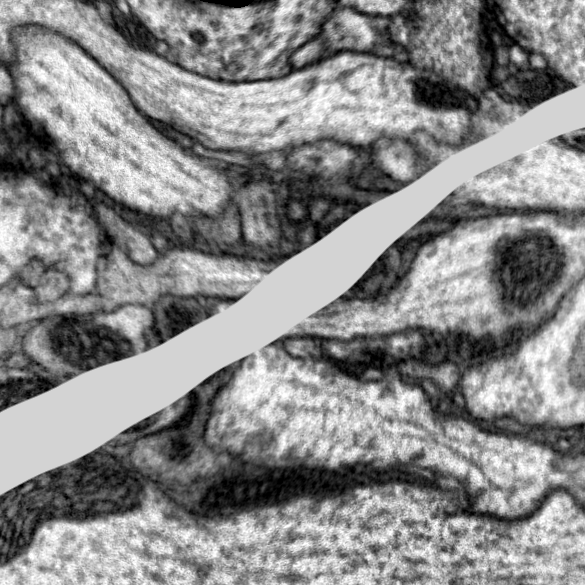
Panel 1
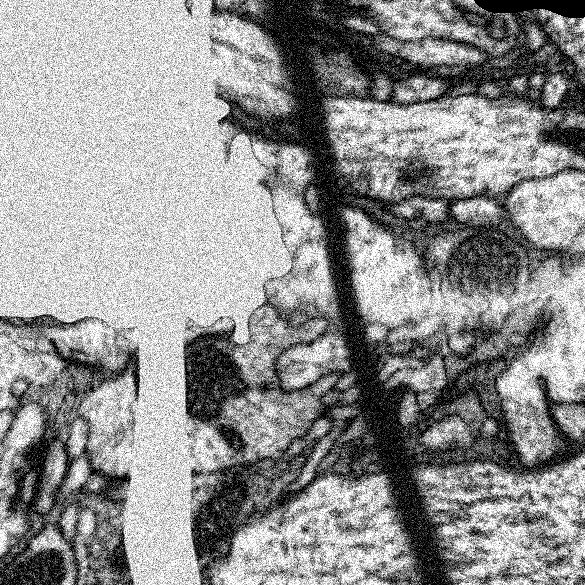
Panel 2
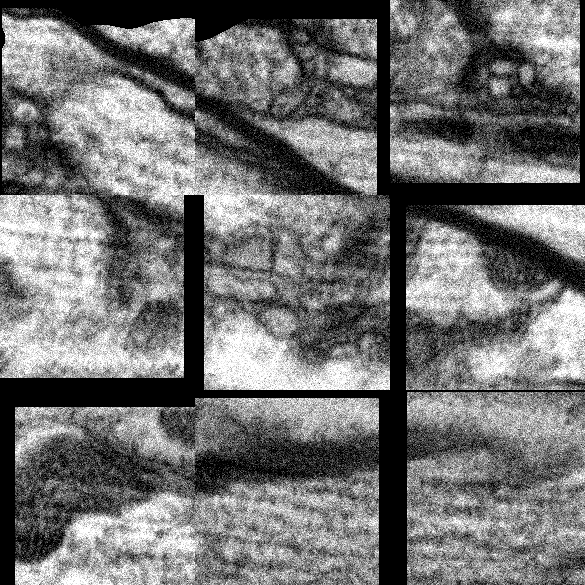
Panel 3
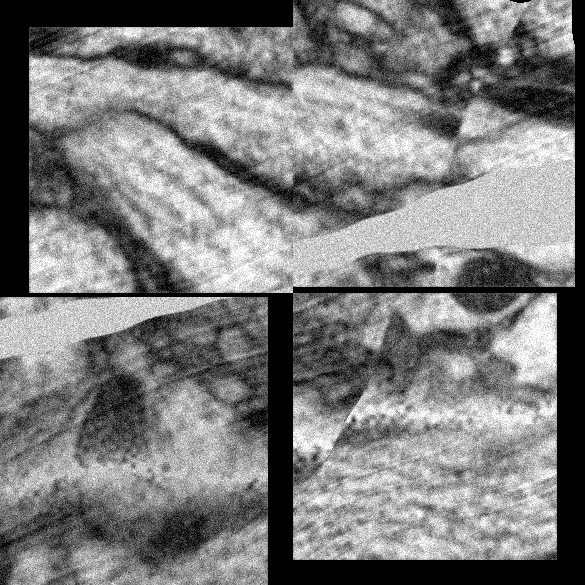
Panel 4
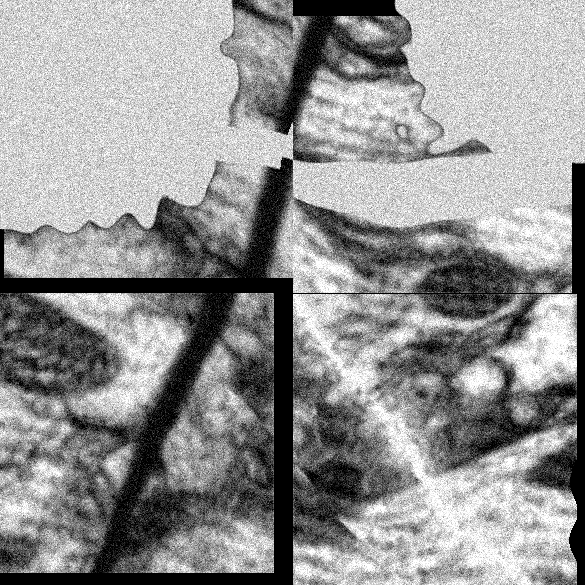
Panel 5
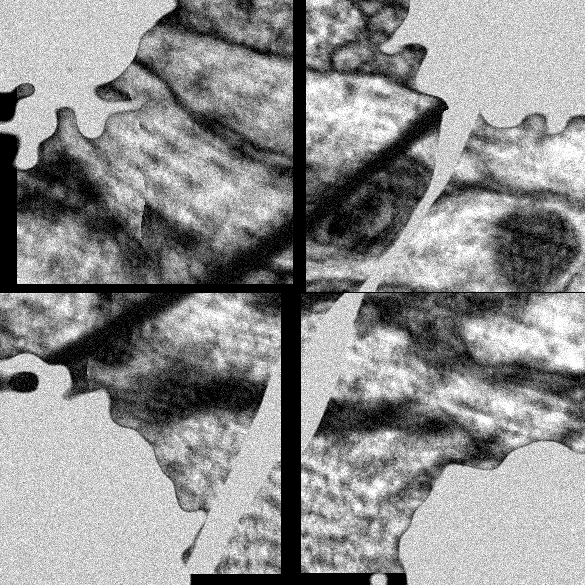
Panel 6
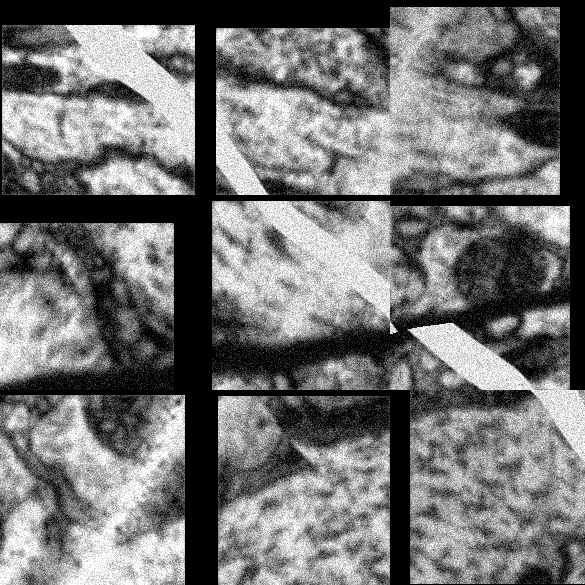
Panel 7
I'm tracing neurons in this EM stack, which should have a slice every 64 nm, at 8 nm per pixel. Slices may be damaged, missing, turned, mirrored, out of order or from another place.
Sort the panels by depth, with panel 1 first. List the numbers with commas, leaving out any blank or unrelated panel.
1, 6, 3, 4, 7, 5, 2

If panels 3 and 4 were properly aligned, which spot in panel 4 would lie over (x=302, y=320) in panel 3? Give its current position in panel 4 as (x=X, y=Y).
(x=250, y=385)

